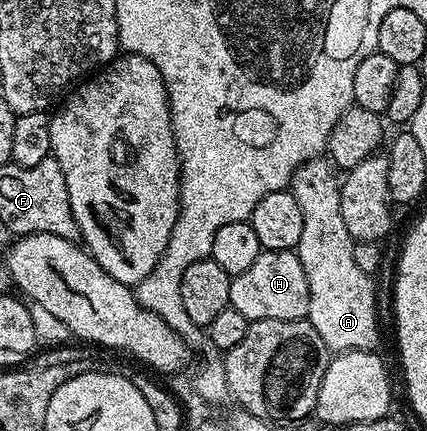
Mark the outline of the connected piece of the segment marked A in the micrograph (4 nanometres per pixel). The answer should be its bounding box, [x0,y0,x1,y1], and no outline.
[289,158,381,353]

